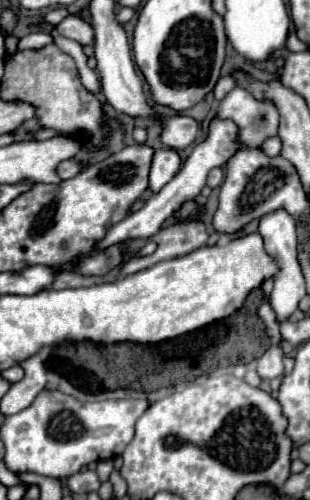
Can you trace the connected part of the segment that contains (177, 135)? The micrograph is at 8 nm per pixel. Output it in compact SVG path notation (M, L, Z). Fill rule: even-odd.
M176 115L170 119L164 119L164 133L162 143L172 149L186 149L192 145L198 137L198 123L192 117Z

